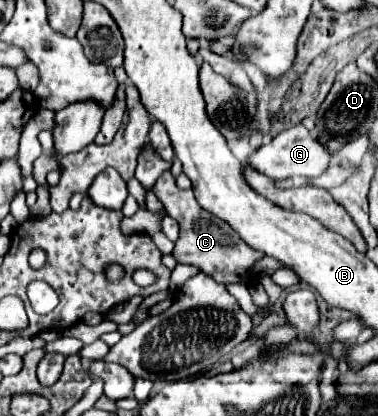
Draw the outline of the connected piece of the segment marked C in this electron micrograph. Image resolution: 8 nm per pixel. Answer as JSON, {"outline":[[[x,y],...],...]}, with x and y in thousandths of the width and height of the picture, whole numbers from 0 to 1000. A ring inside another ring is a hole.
{"outline":[[[437,413],[399,457],[421,476],[421,486],[437,495],[442,514],[474,534],[479,563],[474,563],[474,577],[463,582],[463,601],[458,601],[458,615],[468,620],[474,635],[526,639],[542,659],[553,659],[579,683],[648,683],[648,688],[669,683],[669,668],[664,668],[669,639],[675,639],[675,630],[685,630],[701,615],[696,606],[675,606],[669,596],[653,596],[653,587],[638,577],[638,567],[601,534],[590,534],[574,519],[558,519],[558,510],[537,505],[521,490],[511,457],[468,452],[452,413]]]}

